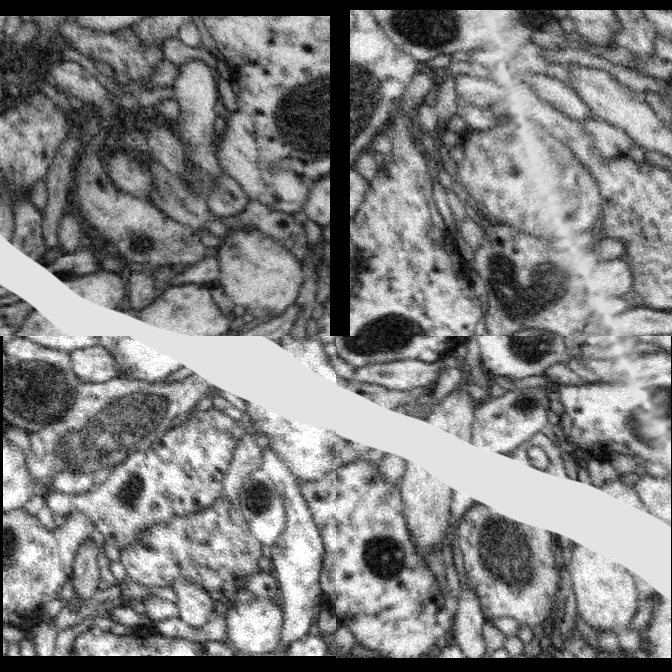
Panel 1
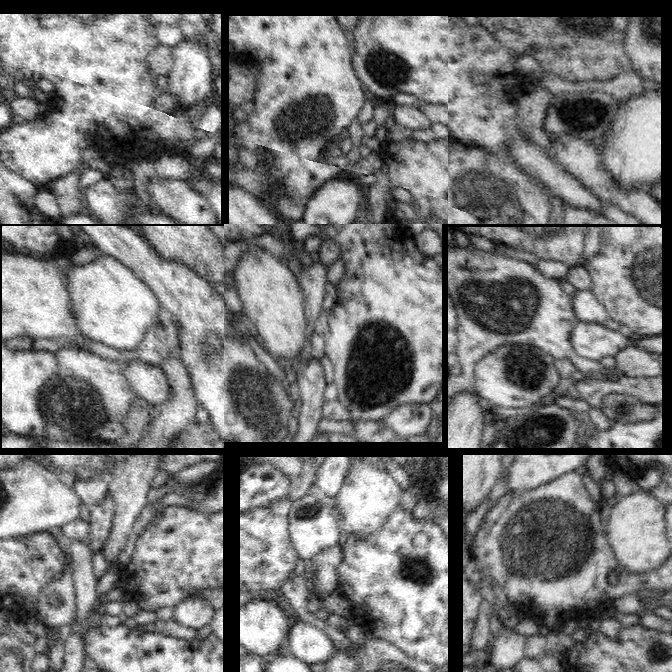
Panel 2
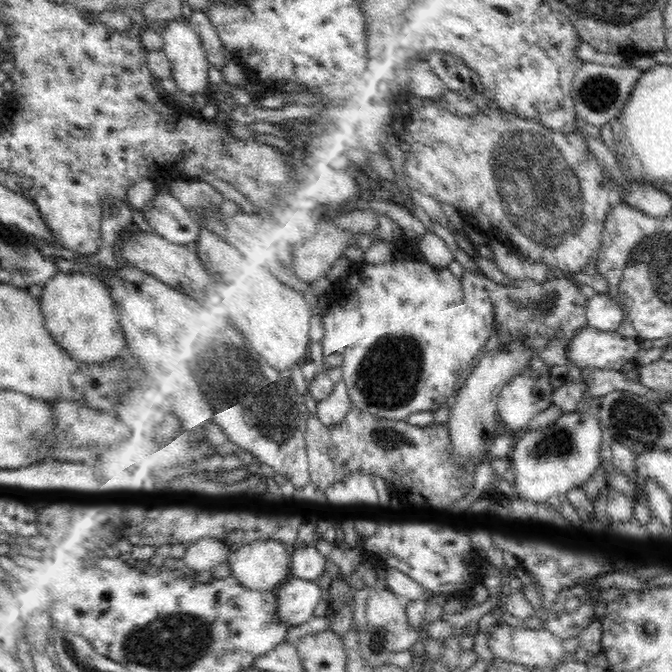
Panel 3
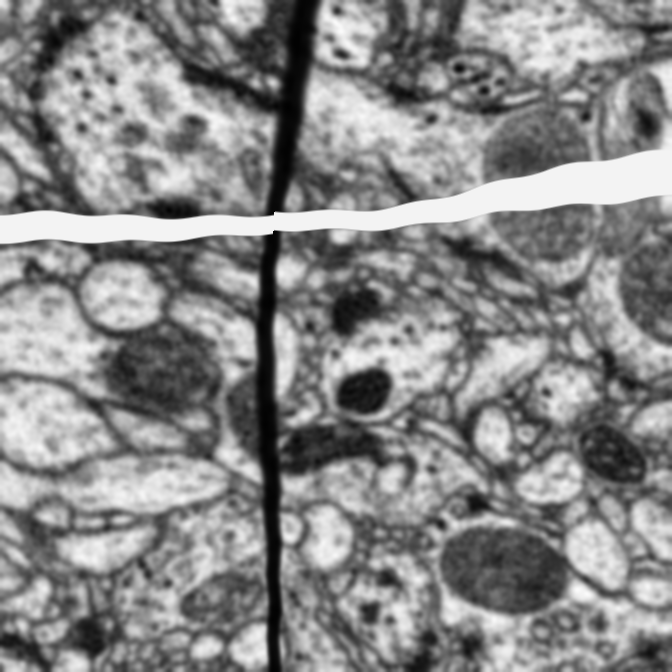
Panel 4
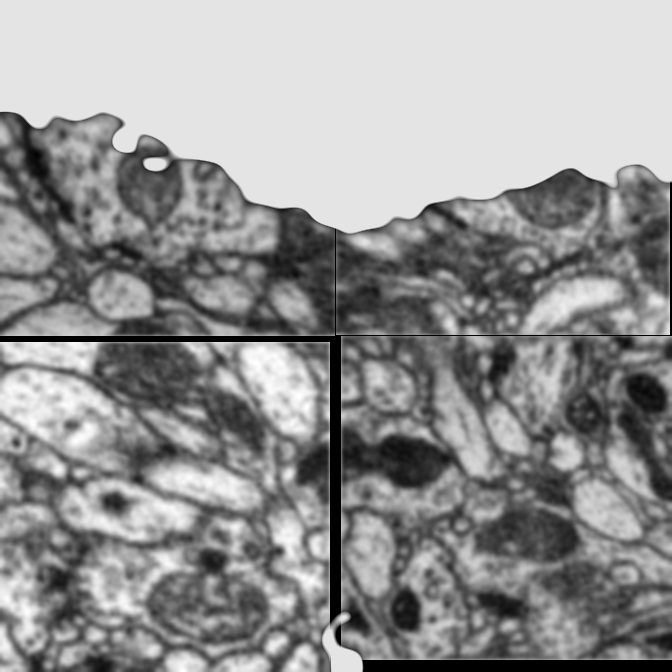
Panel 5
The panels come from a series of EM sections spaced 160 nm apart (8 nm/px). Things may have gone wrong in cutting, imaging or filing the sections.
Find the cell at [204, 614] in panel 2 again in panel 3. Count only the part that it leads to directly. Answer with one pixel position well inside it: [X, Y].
[204, 556]

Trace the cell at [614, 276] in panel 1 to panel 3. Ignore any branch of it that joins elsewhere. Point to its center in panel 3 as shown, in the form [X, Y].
[606, 314]

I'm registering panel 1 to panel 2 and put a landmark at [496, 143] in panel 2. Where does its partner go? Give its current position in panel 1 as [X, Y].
[554, 98]

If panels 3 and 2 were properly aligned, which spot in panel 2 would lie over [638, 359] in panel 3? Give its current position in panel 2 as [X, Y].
[627, 359]

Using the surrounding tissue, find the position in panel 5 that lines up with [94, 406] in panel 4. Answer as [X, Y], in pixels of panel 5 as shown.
[84, 382]

